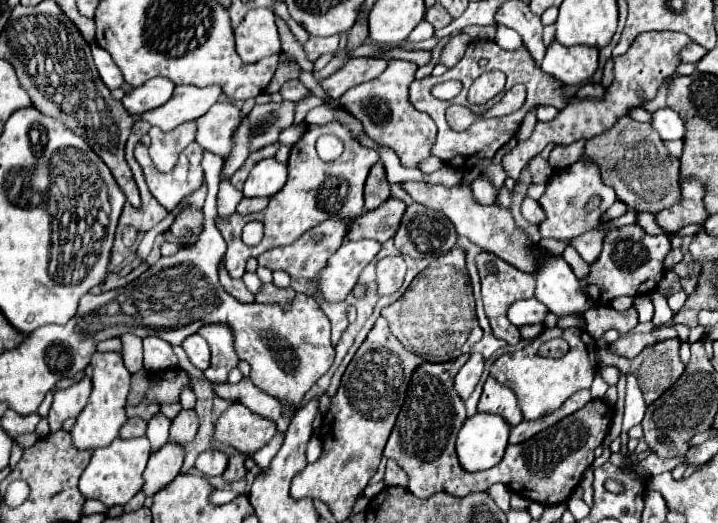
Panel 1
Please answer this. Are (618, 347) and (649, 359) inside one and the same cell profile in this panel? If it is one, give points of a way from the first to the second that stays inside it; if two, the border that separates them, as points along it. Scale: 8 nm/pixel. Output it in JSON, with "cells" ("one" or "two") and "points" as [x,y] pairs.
{"cells":"two","points":[[613,353],[625,359],[634,359],[640,355],[640,352],[652,347],[657,342]]}

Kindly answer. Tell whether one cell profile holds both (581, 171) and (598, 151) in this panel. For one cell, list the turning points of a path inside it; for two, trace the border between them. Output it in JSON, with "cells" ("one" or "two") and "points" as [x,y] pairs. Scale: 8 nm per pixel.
{"cells":"two","points":[[581,159],[586,159],[589,163],[595,164],[599,168],[602,182],[604,182],[606,186],[610,186],[610,188],[614,189],[617,199]]}

